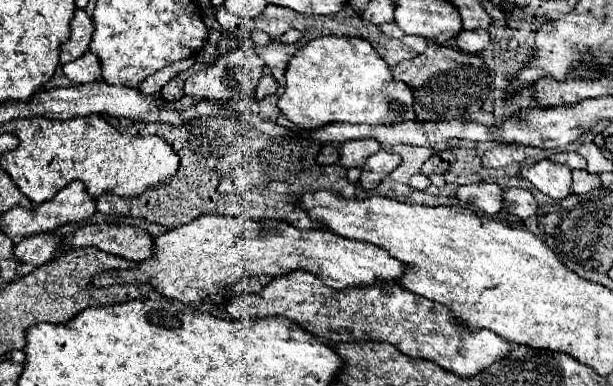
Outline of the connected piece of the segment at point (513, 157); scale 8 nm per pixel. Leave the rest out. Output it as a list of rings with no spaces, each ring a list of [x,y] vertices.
[[[515,145],[507,147],[495,147],[483,153],[483,165],[485,167],[507,167],[511,163],[521,163],[523,161],[523,149]]]

